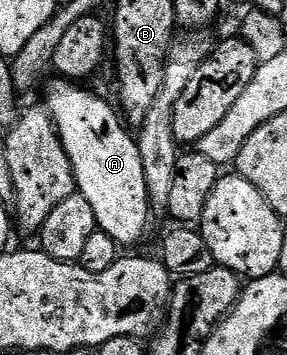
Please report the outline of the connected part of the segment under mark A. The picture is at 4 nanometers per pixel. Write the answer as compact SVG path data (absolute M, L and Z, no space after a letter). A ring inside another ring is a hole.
M68 82L52 96L50 111L56 122L56 129L60 134L60 141L64 143L66 154L72 163L72 170L76 174L76 187L79 195L90 202L90 210L94 210L94 218L99 231L110 234L117 245L136 244L148 232L148 204L150 197L146 184L146 174L142 166L139 143L120 125L116 112L100 96L92 92L83 92L83 87Z

